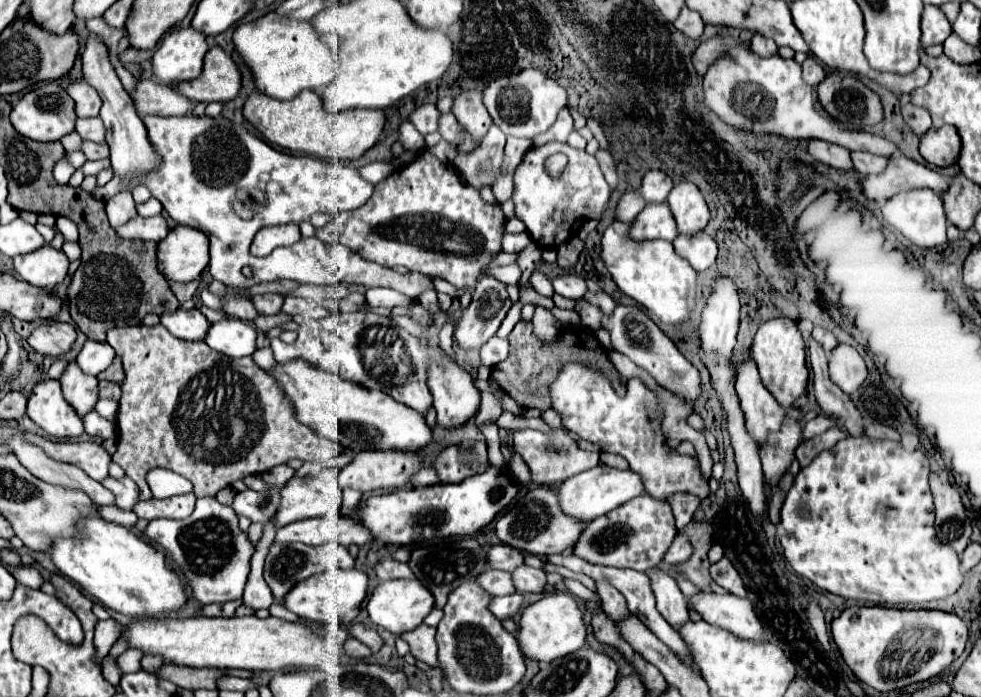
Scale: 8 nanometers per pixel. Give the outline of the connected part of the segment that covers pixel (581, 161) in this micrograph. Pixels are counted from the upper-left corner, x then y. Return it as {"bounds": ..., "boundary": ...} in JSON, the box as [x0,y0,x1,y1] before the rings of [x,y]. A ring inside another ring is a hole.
{"bounds":[514,143,610,249],"boundary":[[[552,143],[544,147],[532,147],[526,151],[522,163],[516,169],[514,181],[514,211],[520,221],[524,221],[530,237],[542,249],[558,247],[578,233],[584,221],[598,219],[610,199],[610,187],[600,171],[598,159],[588,155],[586,151],[578,151],[568,147],[568,143]],[[564,153],[568,157],[568,165],[564,167],[558,179],[550,177],[544,169],[544,163],[550,155]]]}

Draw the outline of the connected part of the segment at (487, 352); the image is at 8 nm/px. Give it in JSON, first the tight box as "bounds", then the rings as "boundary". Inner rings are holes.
{"bounds":[480,337,508,367],"boundary":[[[492,337],[492,339],[480,349],[480,359],[482,359],[482,365],[486,365],[486,367],[494,367],[496,363],[504,361],[506,357],[508,357],[508,339]]]}

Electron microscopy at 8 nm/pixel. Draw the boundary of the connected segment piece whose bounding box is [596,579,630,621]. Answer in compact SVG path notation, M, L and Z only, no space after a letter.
M598 581L596 583L596 593L600 595L600 599L602 599L602 609L614 619L614 621L620 621L620 619L624 619L630 611L628 611L628 607L626 607L626 601L624 601L624 597L608 583L608 581Z

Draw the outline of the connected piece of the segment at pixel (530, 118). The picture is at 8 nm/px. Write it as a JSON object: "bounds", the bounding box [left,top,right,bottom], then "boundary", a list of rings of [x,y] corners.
{"bounds":[484,69,566,139],"boundary":[[[524,69],[516,77],[490,81],[484,89],[484,105],[492,115],[494,125],[500,125],[504,135],[534,139],[536,135],[546,133],[556,121],[560,109],[566,105],[566,91],[538,69]]]}

